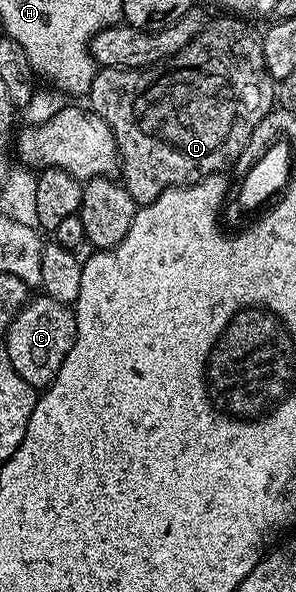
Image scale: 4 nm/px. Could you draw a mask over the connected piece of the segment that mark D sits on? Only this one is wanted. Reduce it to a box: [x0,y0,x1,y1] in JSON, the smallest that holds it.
[87,17,275,205]

